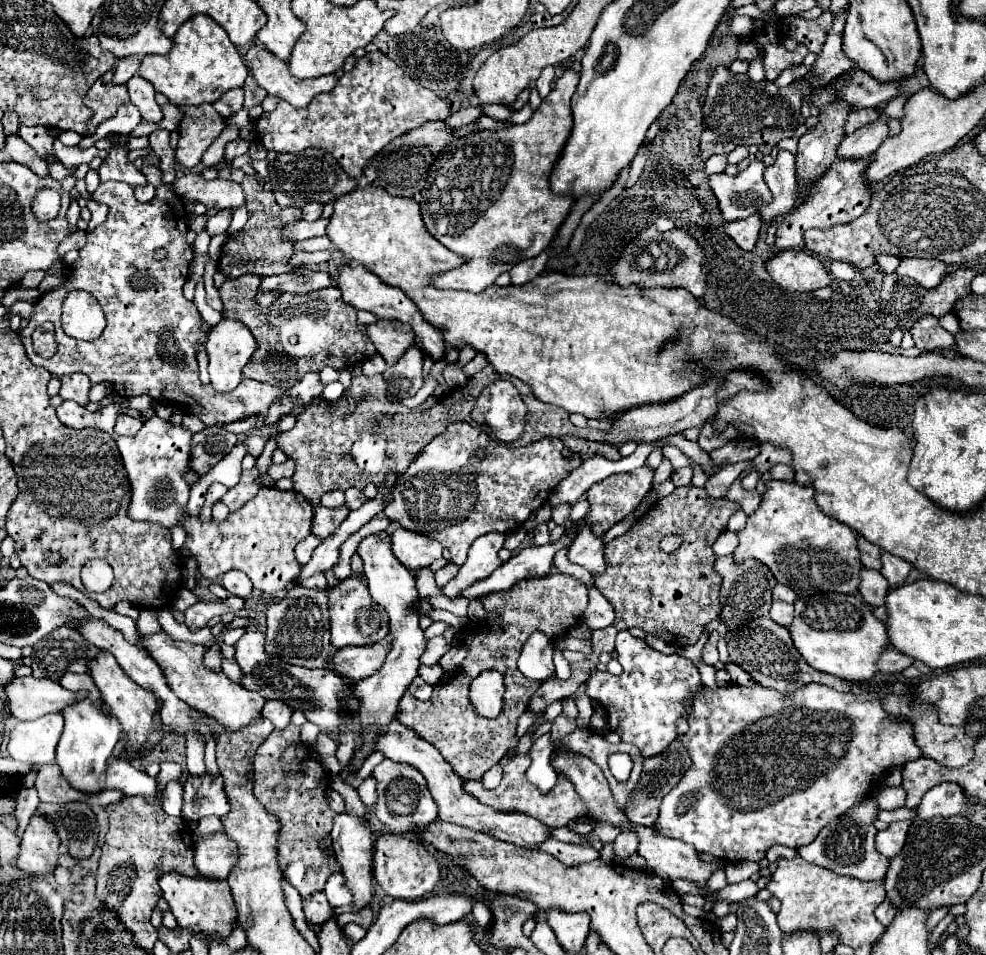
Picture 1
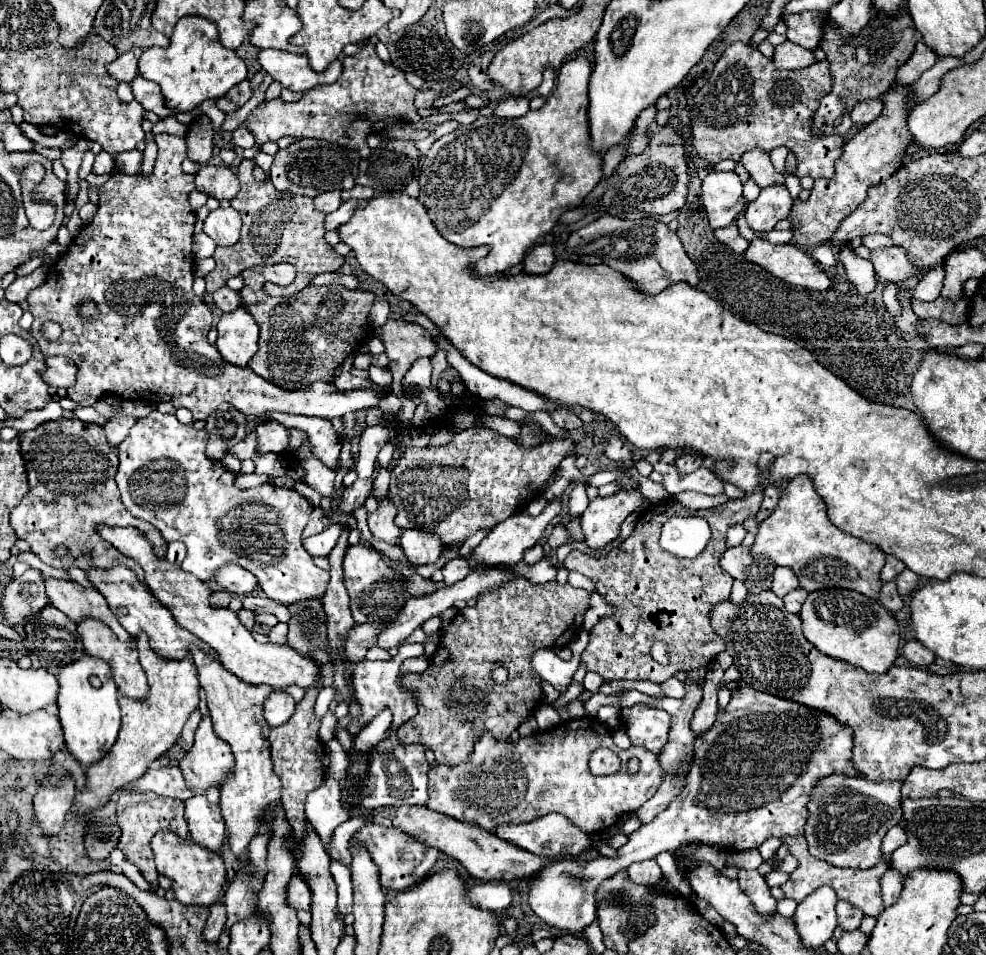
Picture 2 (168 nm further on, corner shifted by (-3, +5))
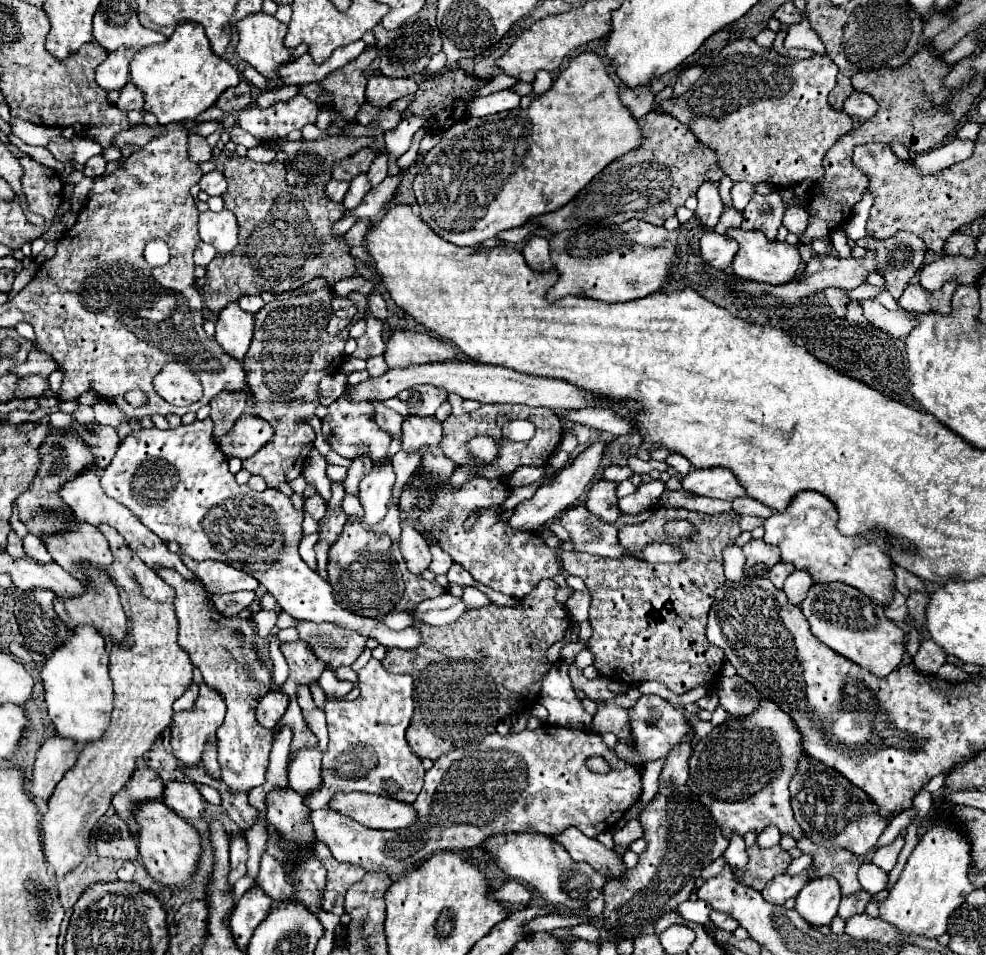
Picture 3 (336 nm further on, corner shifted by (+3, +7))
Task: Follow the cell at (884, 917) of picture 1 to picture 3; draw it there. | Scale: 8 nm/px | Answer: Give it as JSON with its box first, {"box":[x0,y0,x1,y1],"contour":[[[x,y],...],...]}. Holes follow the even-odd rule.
{"box":[858,862,888,894],"contour":[[[864,862],[858,870],[858,880],[860,880],[860,886],[870,892],[870,894],[878,894],[886,888],[886,882],[888,882],[888,874],[884,870],[878,870],[872,862]]]}

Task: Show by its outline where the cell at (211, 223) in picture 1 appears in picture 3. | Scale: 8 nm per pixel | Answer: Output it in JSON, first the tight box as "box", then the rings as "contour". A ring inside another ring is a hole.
{"box":[200,212,238,252],"contour":[[[200,212],[200,238],[218,252],[232,252],[238,244],[238,224],[232,212]]]}

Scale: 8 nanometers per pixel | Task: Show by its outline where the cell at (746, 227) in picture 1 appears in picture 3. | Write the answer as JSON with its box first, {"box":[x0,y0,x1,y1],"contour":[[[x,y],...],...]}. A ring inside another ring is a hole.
{"box":[700,230,738,270],"contour":[[[706,230],[700,238],[700,254],[704,262],[714,270],[726,270],[732,264],[736,252],[738,244],[728,236]]]}

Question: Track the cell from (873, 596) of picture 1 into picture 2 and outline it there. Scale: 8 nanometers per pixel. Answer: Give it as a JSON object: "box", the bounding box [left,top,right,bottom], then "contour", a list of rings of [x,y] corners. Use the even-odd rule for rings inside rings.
{"box":[880,582,904,612],"contour":[[[884,582],[880,588],[880,604],[888,610],[888,612],[896,612],[900,608],[904,608],[904,600],[900,598],[896,584],[894,582]]]}

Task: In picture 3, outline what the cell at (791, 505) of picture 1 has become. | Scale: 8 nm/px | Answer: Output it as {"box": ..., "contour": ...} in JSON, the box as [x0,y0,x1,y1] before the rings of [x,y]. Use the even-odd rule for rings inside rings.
{"box":[764,492,912,604],"contour":[[[800,492],[782,514],[774,512],[772,518],[764,522],[764,542],[778,546],[784,562],[794,564],[798,570],[808,568],[814,582],[846,582],[876,600],[876,604],[890,604],[894,598],[894,562],[890,558],[890,548],[912,552],[912,544],[902,538],[892,538],[882,530],[844,536],[838,532],[836,524],[838,512],[826,496],[818,492]]]}

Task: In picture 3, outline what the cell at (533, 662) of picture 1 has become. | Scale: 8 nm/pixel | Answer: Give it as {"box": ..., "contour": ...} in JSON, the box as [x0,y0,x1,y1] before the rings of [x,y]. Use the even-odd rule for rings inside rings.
{"box":[538,662,592,732],"contour":[[[556,662],[544,676],[538,702],[550,712],[548,724],[564,728],[586,728],[586,732],[592,732],[592,716],[576,698],[568,678],[568,664]]]}

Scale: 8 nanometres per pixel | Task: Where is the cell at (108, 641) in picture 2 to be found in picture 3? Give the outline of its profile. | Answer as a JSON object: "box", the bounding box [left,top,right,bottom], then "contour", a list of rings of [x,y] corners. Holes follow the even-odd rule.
{"box":[54,568,128,640],"contour":[[[90,568],[90,586],[86,586],[86,596],[74,596],[74,600],[58,600],[56,596],[54,610],[68,628],[74,628],[80,624],[92,624],[106,638],[122,640],[126,636],[128,624],[118,598],[118,588],[112,584],[110,576],[102,576],[102,572],[94,572],[94,568]]]}

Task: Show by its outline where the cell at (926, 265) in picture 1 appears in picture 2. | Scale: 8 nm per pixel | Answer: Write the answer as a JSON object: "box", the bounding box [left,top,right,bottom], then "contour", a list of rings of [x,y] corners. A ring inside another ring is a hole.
{"box":[872,246,924,284],"contour":[[[890,246],[890,248],[882,248],[882,250],[874,250],[872,252],[872,264],[876,274],[886,280],[886,282],[894,282],[900,284],[916,274],[924,276],[924,270],[920,270],[920,266],[916,266],[910,258],[906,250],[900,250],[898,246]]]}

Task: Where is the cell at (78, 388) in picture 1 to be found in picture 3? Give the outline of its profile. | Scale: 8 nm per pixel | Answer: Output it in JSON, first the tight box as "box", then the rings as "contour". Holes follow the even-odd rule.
{"box":[10,350,56,378],"contour":[[[30,350],[28,358],[24,364],[10,368],[10,372],[14,372],[16,376],[30,376],[30,374],[40,374],[44,378],[50,376],[50,372],[56,368],[56,362],[52,360],[50,354],[42,352],[42,350]]]}

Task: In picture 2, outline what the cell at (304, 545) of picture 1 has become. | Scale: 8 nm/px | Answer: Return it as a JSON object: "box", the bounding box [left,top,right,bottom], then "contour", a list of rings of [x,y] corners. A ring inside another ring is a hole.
{"box":[302,508,326,540],"contour":[[[314,508],[312,516],[310,516],[310,520],[308,520],[308,524],[306,524],[304,532],[302,532],[302,540],[310,538],[310,536],[314,536],[314,534],[318,534],[318,532],[322,532],[324,528],[326,528],[326,518],[324,518],[324,514],[320,512],[320,508]]]}

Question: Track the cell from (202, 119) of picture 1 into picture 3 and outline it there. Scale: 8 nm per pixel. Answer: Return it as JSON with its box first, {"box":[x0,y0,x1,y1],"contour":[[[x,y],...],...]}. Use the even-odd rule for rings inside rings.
{"box":[188,134,212,164],"contour":[[[190,134],[188,146],[190,146],[190,160],[192,162],[200,164],[200,162],[206,162],[206,160],[212,158],[212,148],[208,146],[206,138],[202,138],[198,134]]]}

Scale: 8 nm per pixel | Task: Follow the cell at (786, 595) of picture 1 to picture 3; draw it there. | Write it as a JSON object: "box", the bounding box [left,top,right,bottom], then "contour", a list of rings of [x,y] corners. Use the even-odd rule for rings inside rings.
{"box":[768,562,794,588],"contour":[[[778,562],[776,566],[772,566],[772,568],[768,570],[768,578],[772,580],[772,584],[774,584],[776,588],[782,588],[784,580],[786,580],[786,578],[788,578],[792,572],[794,572],[794,566],[792,566],[792,564]]]}

